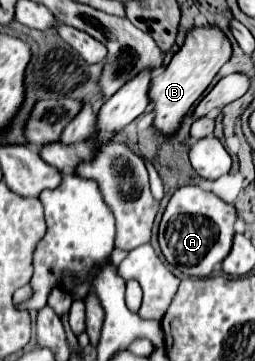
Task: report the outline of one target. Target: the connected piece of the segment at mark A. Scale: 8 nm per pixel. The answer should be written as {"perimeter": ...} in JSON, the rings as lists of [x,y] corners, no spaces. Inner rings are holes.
{"perimeter":[[[183,186],[171,196],[163,212],[163,220],[159,226],[161,252],[167,258],[167,262],[183,274],[209,276],[215,264],[223,262],[227,258],[227,252],[231,252],[235,220],[235,208],[217,198],[213,192],[207,192],[199,186]]]}

